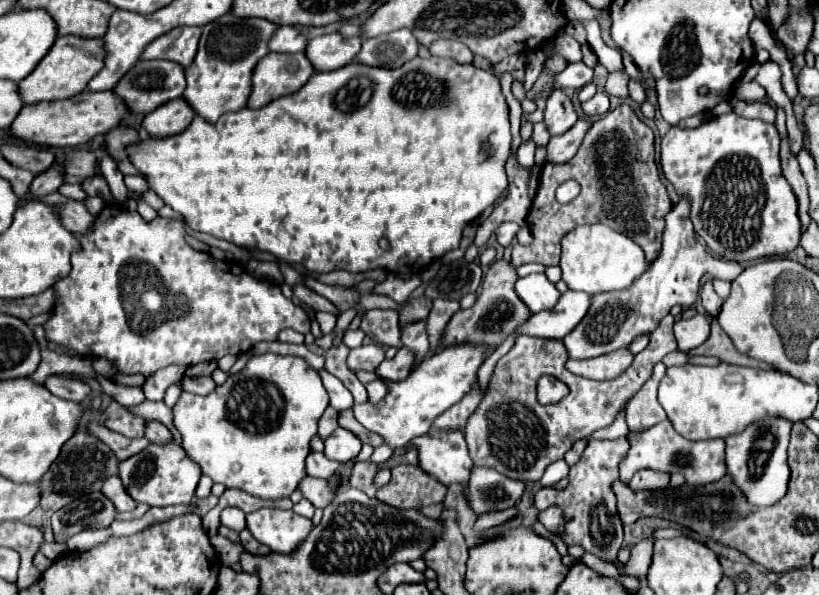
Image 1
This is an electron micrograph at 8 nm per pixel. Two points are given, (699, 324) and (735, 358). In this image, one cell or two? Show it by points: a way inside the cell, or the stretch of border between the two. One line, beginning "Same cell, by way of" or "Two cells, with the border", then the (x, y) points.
Two cells, with the border (689, 352), (706, 342), (706, 339), (710, 336), (713, 318)

